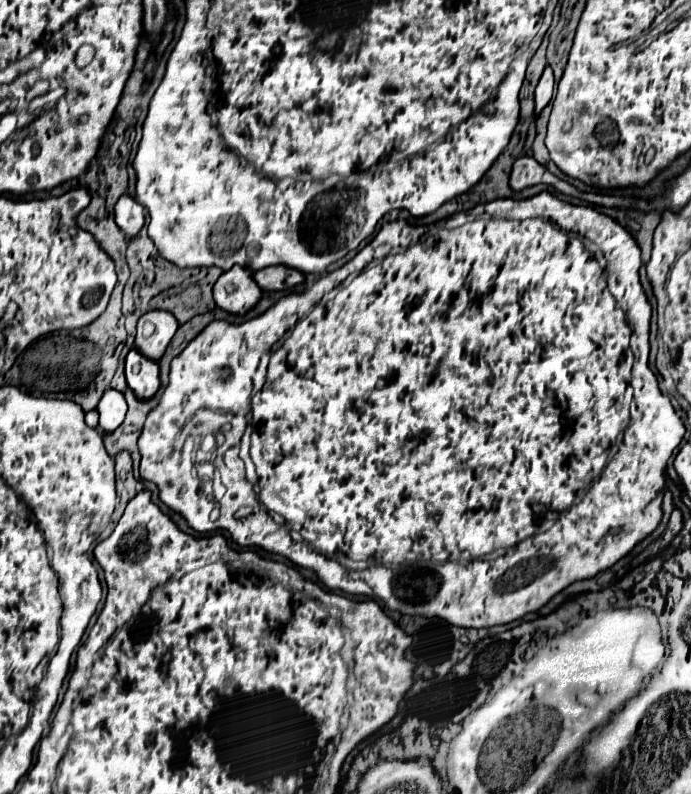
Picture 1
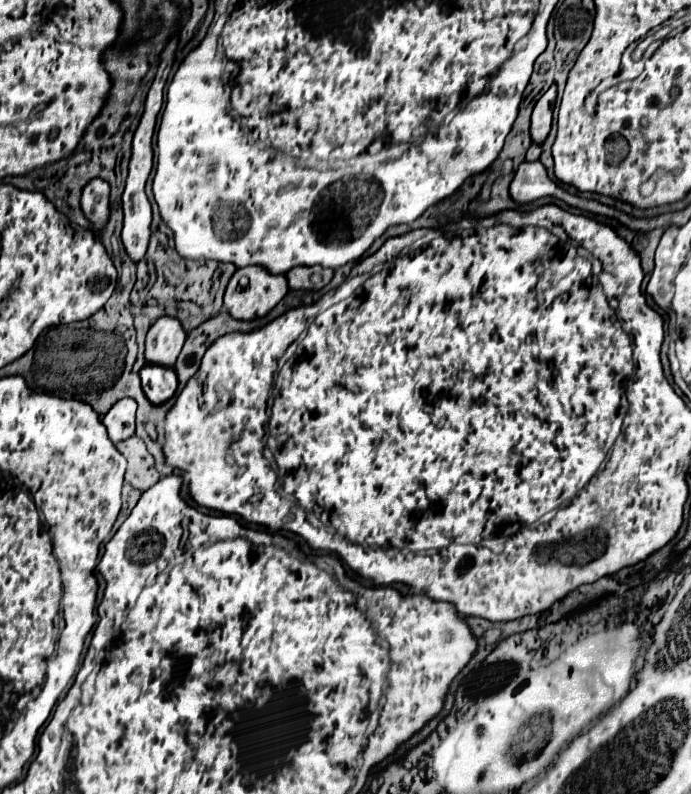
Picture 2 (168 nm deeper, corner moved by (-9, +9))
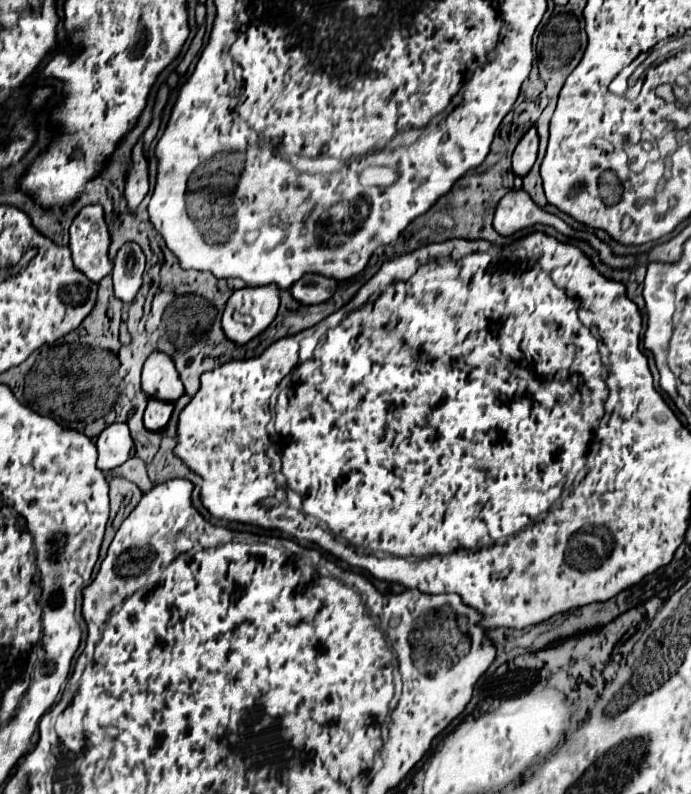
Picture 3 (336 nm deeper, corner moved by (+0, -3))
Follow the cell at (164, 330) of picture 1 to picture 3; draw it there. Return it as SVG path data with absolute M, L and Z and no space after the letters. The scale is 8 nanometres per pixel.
M153 351L141 373L141 389L155 399L173 403L183 395L183 383L175 371L173 359L163 351Z

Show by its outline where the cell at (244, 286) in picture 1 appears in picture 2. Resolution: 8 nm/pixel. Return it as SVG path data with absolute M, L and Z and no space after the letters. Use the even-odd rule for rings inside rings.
M262 267L238 269L224 293L224 309L238 321L266 317L290 291L286 275L270 275ZM240 277L248 277L248 287L240 289Z

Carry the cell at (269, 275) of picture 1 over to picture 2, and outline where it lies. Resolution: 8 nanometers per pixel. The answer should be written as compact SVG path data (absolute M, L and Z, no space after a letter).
M298 267L298 269L290 269L286 277L288 277L290 289L320 291L322 287L326 287L332 281L334 271L326 267Z

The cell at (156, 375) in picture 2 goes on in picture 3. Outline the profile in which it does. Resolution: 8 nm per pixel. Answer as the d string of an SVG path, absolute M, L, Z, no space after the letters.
M151 397L147 401L147 409L145 409L145 415L143 415L145 427L147 429L163 429L167 425L171 413L173 413L173 403L157 401L157 399Z

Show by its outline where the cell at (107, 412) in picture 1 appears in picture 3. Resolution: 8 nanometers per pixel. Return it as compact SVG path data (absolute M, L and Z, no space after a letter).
M125 423L107 425L95 443L99 449L97 467L103 471L119 467L121 463L125 463L131 457L133 441L129 435L129 427Z

